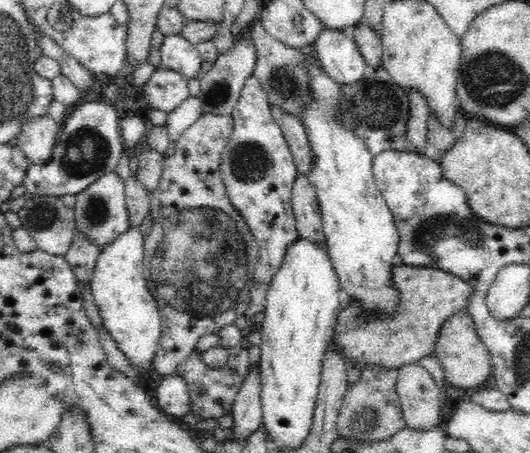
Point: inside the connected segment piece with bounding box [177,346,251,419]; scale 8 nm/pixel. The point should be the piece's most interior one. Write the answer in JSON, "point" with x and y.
{"point":[212,391]}

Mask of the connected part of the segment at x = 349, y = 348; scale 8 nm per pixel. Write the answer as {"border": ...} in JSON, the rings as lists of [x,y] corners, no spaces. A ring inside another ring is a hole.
{"border":[[[399,262],[391,268],[391,281],[394,291],[398,291],[398,304],[392,310],[394,316],[387,316],[386,313],[380,313],[380,316],[377,316],[376,313],[368,314],[366,311],[362,311],[364,304],[361,306],[361,302],[352,299],[336,313],[329,344],[334,343],[340,349],[348,366],[358,367],[360,370],[364,367],[384,367],[388,371],[393,369],[398,371],[406,364],[419,363],[433,355],[442,324],[453,314],[462,310],[466,311],[466,304],[470,300],[473,287],[456,275],[438,270],[437,267],[406,266]]]}

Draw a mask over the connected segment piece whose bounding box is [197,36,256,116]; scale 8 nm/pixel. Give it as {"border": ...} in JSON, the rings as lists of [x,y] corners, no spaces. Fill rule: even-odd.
{"border":[[[238,38],[233,40],[233,44],[224,55],[215,58],[215,65],[207,73],[200,75],[200,93],[197,98],[202,103],[202,110],[206,114],[216,116],[232,115],[236,103],[240,99],[243,84],[250,73],[253,74],[256,55],[251,40],[248,38]]]}

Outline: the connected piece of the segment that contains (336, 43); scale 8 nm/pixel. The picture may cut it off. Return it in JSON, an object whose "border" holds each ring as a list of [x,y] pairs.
{"border":[[[328,27],[320,31],[312,47],[316,49],[324,71],[334,81],[352,85],[364,78],[369,66],[349,32]]]}

